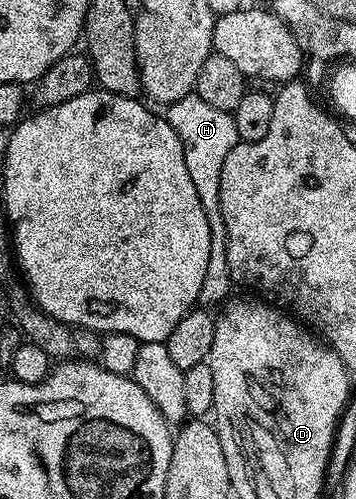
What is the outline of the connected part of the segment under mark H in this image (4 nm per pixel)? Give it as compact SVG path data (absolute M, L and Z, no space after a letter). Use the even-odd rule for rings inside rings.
M194 92L171 103L167 110L167 120L174 132L178 132L178 140L182 140L182 152L186 156L190 180L198 191L198 200L202 200L202 208L206 208L206 224L210 224L210 260L206 264L202 289L198 292L198 303L203 309L212 312L223 307L233 297L234 283L230 276L230 264L226 261L226 224L222 220L222 204L218 204L218 188L222 184L222 164L226 156L230 156L230 148L234 148L240 141L238 128L231 114L206 104L206 100Z

